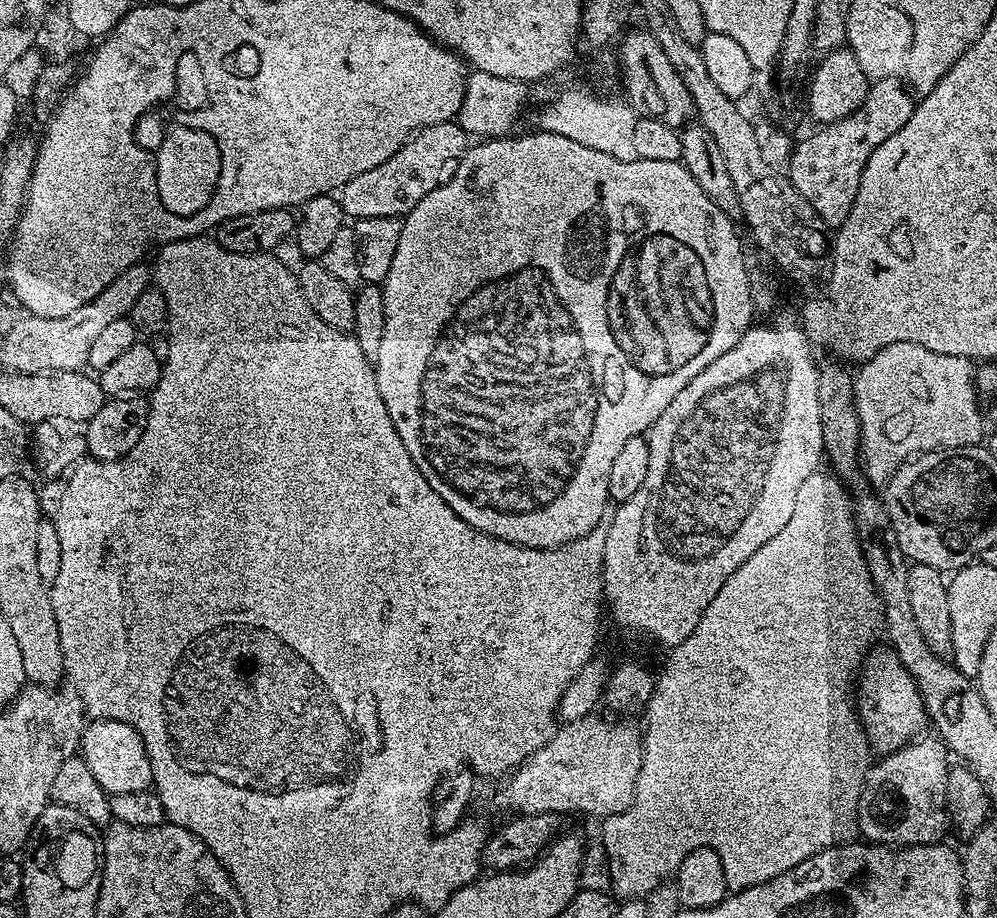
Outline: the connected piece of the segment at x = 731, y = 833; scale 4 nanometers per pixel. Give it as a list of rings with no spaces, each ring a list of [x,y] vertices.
[[[818,470],[802,482],[798,489],[798,498],[794,502],[794,514],[790,514],[790,522],[766,542],[714,594],[716,604],[710,602],[698,618],[698,626],[681,644],[675,645],[664,664],[660,676],[655,677],[652,685],[652,697],[648,699],[646,711],[648,721],[642,724],[644,749],[642,750],[642,770],[638,774],[636,793],[632,800],[638,800],[638,814],[642,824],[642,838],[650,844],[658,844],[666,856],[666,866],[662,866],[662,875],[671,877],[688,852],[698,847],[713,848],[722,862],[725,882],[732,890],[749,888],[754,884],[764,884],[788,868],[793,868],[816,852],[832,845],[832,808],[828,808],[828,800],[832,800],[832,768],[840,764],[840,756],[848,752],[848,744],[852,744],[852,736],[856,736],[856,727],[860,721],[856,713],[845,708],[844,682],[847,680],[848,667],[856,657],[856,652],[867,640],[869,629],[873,626],[874,603],[864,565],[860,561],[856,548],[861,541],[852,533],[854,516],[850,511],[850,500],[844,493],[845,485],[835,475]]]

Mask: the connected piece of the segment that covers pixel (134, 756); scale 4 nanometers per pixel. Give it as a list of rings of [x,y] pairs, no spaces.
[[[93,719],[85,727],[78,752],[104,793],[118,795],[147,792],[153,787],[152,767],[146,754],[146,746],[138,730],[134,730],[134,726],[126,722]]]

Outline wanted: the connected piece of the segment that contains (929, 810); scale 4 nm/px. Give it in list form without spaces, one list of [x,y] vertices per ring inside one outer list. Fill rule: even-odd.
[[[917,738],[911,740],[910,743],[904,744],[898,750],[881,755],[876,765],[869,767],[864,773],[863,784],[861,786],[860,801],[857,803],[855,827],[859,830],[865,841],[869,844],[882,844],[885,846],[907,846],[909,844],[935,844],[941,839],[940,836],[944,832],[944,824],[946,828],[946,812],[944,816],[944,796],[946,800],[946,785],[948,783],[948,770],[950,767],[950,753],[943,740],[933,738],[933,740],[924,740],[925,738]]]

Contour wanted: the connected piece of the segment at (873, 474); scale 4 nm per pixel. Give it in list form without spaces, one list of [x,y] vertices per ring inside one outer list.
[[[894,342],[882,350],[878,350],[878,354],[874,354],[874,358],[863,361],[859,365],[859,368],[860,373],[857,371],[854,376],[854,403],[856,406],[856,417],[860,419],[862,468],[866,476],[869,476],[877,486],[883,485],[888,477],[895,474],[897,466],[906,460],[911,460],[914,456],[920,455],[921,452],[932,452],[935,448],[961,448],[962,446],[981,443],[980,412],[976,409],[978,390],[974,385],[974,368],[964,357],[931,352],[930,350],[926,350],[926,346],[918,346],[914,342]]]

